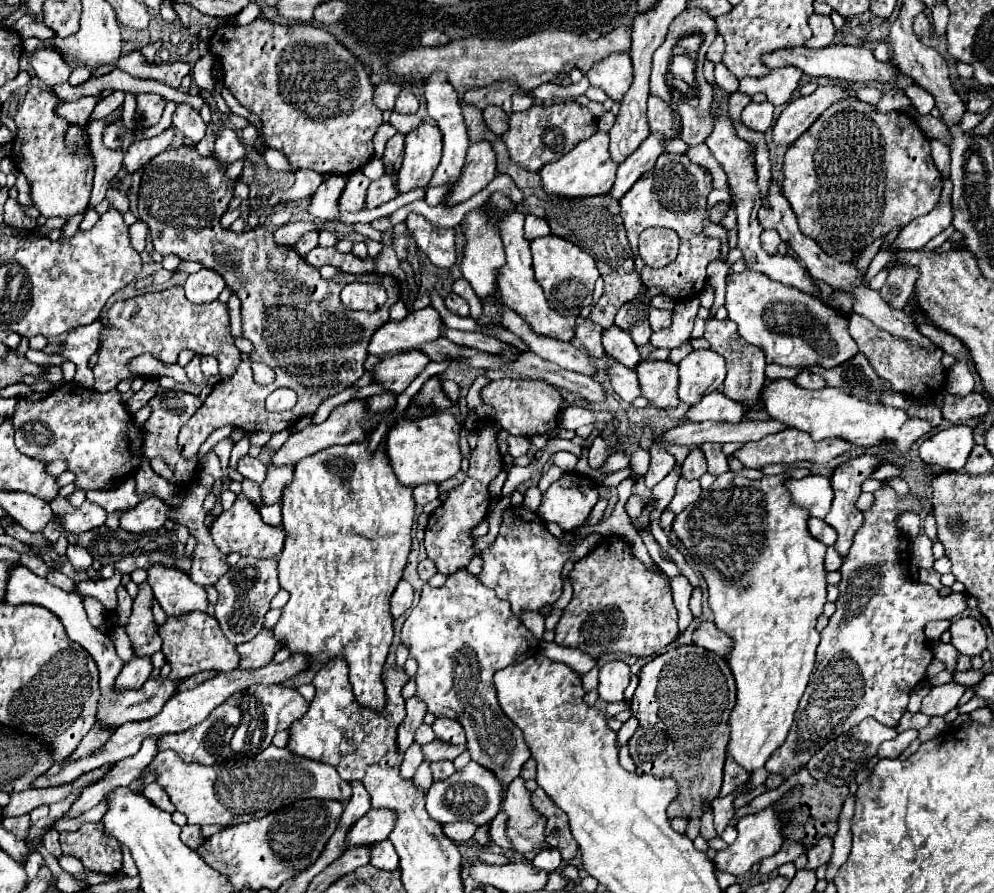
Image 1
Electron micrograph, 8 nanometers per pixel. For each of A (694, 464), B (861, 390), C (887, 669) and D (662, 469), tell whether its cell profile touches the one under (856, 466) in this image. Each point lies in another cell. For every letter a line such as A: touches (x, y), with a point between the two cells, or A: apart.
A: apart
B: apart
C: touches (854, 534)
D: apart

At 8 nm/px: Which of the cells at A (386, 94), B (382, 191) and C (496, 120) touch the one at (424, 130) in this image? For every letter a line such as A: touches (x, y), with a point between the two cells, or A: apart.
A: apart
B: touches (396, 183)
C: apart

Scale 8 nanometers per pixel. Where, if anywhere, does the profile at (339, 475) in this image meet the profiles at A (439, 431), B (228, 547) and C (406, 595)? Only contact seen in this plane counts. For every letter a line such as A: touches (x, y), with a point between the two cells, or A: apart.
A: touches (394, 471)
B: touches (284, 540)
C: touches (389, 600)

